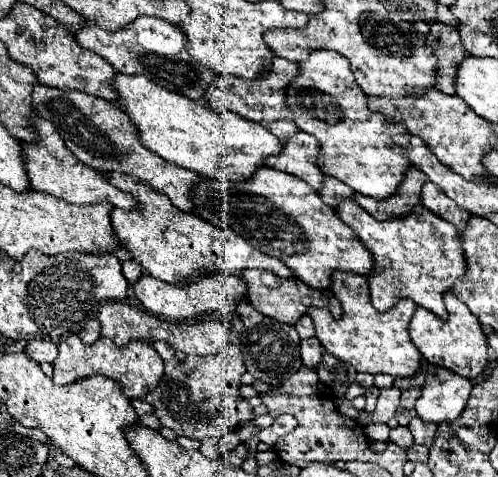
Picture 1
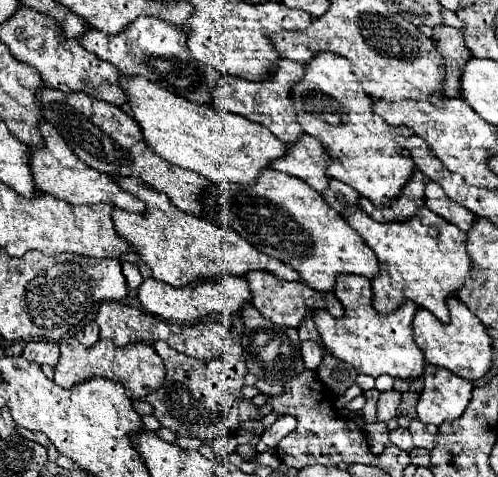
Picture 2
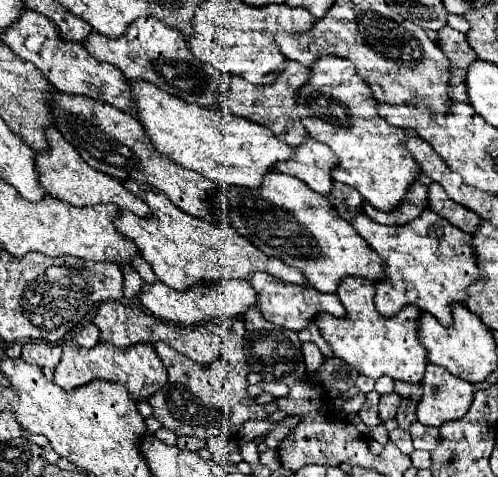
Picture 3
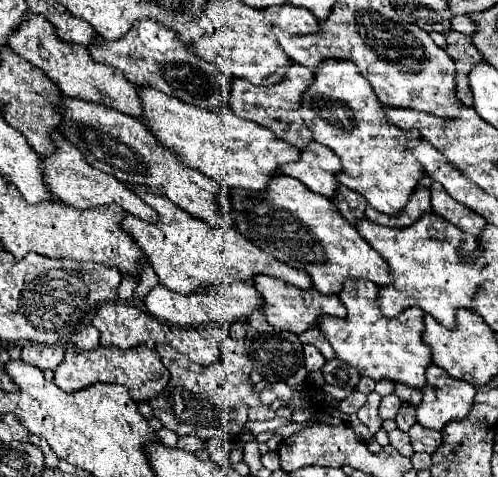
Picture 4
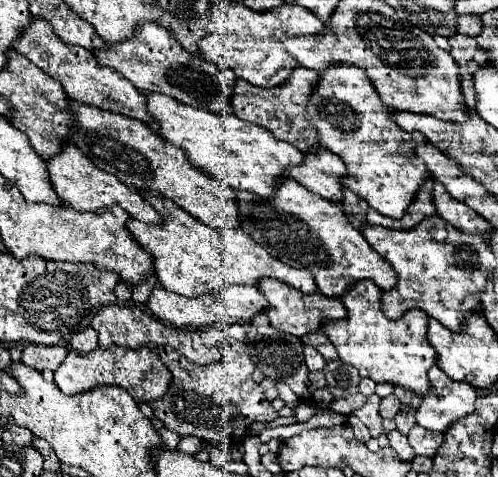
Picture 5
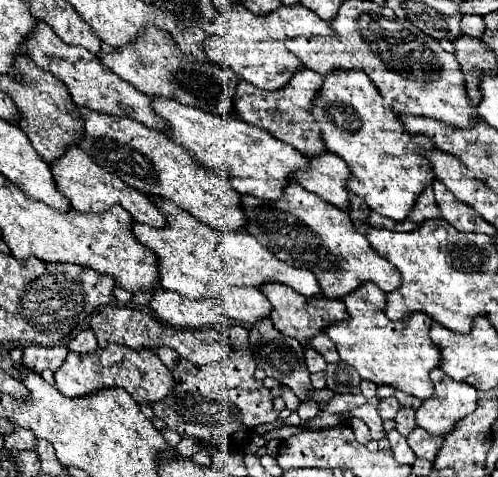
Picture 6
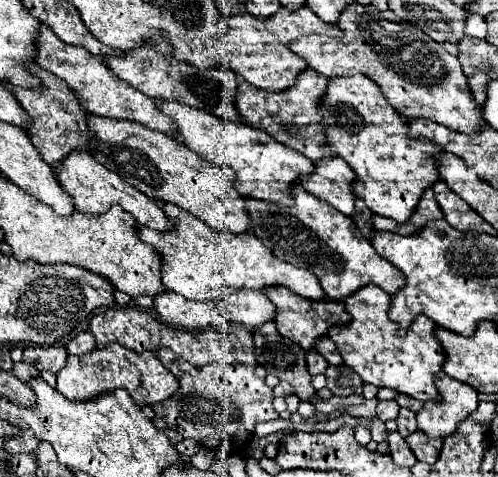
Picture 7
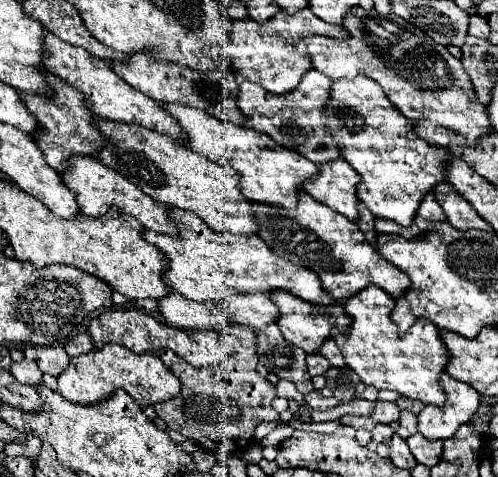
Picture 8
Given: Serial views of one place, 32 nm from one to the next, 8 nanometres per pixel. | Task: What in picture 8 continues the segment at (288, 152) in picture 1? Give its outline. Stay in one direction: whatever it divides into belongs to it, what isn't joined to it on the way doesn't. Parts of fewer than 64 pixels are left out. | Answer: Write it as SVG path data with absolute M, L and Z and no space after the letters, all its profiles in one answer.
M336 160L320 166L320 176L308 184L306 192L314 200L330 206L334 212L346 216L352 222L358 222L358 184L358 172L346 160Z

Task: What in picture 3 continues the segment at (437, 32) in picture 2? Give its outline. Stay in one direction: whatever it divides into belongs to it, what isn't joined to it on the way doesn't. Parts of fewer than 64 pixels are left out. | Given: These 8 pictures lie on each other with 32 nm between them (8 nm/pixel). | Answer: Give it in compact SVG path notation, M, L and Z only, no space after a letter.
M442 28L438 32L438 36L442 38L442 52L452 60L452 84L450 84L450 94L454 96L454 100L458 102L470 102L468 100L468 92L466 92L466 72L468 66L478 60L476 52L472 50L472 46L466 40L466 34L456 32L454 28Z

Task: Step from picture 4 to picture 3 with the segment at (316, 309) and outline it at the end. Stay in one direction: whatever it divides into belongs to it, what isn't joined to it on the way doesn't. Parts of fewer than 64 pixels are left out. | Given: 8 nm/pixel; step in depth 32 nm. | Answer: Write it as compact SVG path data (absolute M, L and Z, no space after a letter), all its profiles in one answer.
M256 272L256 276L252 276L252 288L258 292L258 308L264 318L286 330L304 330L320 312L328 312L332 316L346 316L346 310L336 294L322 294L314 288L296 288L296 284L284 284L282 280L276 280L274 276L262 272Z

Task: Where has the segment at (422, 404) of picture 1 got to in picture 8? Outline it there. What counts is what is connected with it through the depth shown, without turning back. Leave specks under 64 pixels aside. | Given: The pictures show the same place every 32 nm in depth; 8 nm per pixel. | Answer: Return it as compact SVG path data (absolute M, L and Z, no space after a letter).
M448 374L442 376L442 386L448 396L444 408L424 406L418 416L418 432L426 440L448 440L462 424L468 424L478 412L480 394L470 384L458 382Z

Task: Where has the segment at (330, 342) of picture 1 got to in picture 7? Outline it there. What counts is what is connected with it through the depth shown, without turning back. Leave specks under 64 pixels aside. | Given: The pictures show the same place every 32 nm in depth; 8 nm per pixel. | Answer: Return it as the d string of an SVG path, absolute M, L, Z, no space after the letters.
M374 284L364 286L344 302L346 312L352 316L350 324L334 328L328 336L336 342L344 364L358 372L362 382L374 384L376 388L392 388L422 402L440 402L442 398L434 384L434 376L442 370L444 350L434 336L436 324L426 316L418 316L408 332L402 334L398 324L388 318L390 304L390 296L382 288L376 288Z

